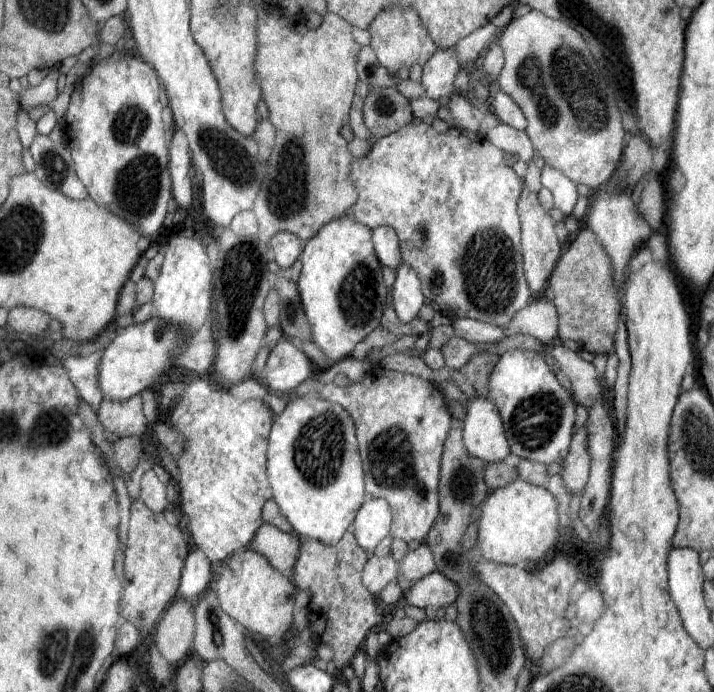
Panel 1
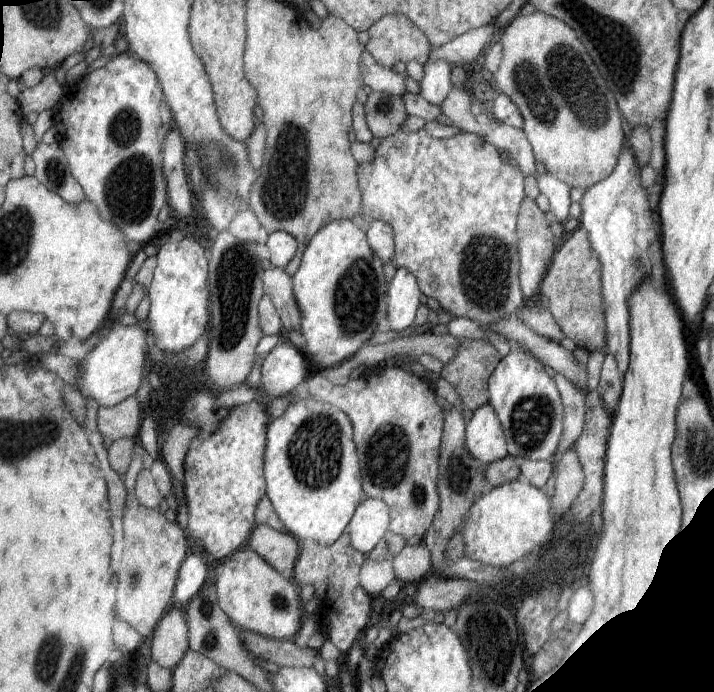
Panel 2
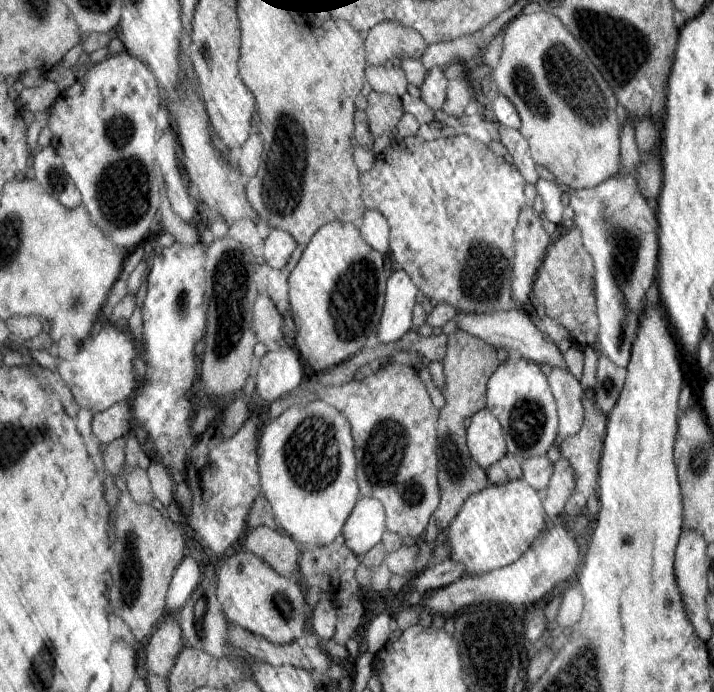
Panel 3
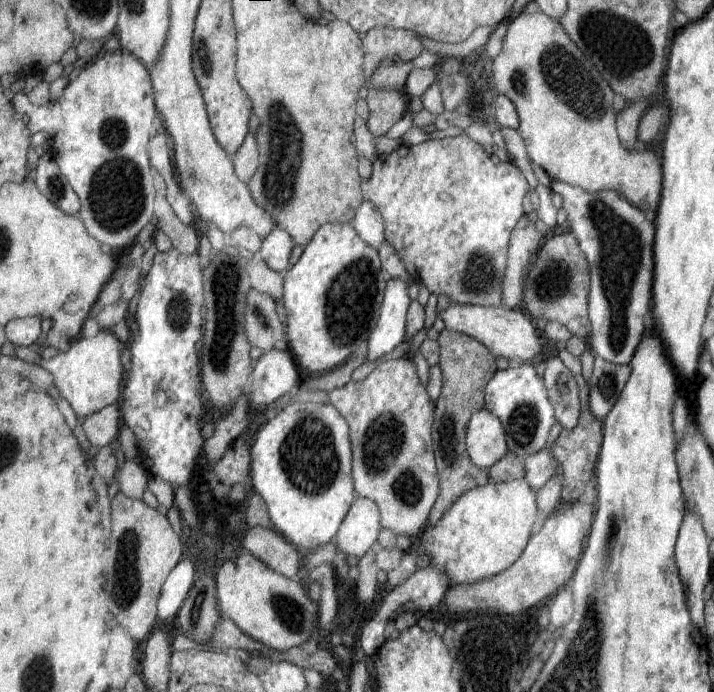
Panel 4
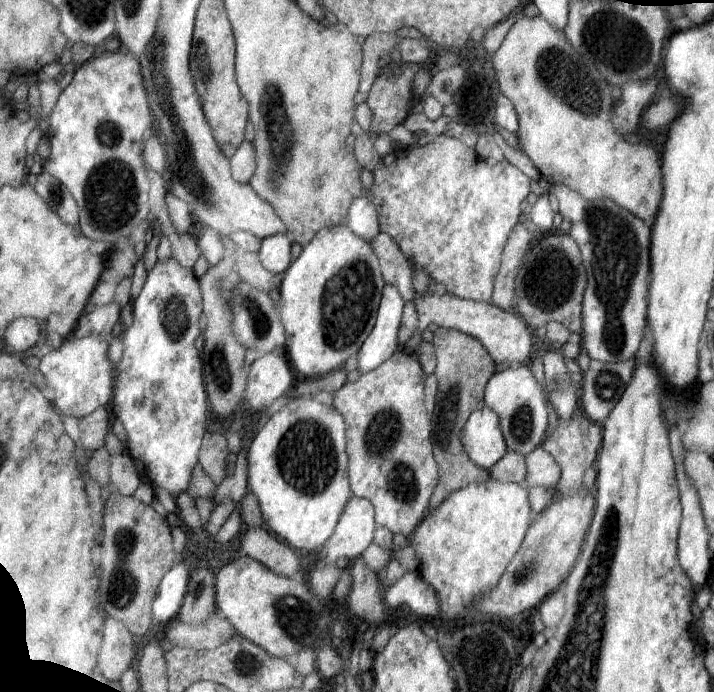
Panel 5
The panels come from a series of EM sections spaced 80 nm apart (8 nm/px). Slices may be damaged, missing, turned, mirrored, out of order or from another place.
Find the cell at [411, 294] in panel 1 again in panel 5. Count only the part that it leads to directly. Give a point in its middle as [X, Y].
[382, 343]

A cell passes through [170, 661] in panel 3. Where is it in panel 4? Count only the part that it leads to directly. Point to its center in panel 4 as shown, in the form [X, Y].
[155, 664]

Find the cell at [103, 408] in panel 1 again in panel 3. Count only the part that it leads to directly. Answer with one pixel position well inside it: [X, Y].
[107, 425]

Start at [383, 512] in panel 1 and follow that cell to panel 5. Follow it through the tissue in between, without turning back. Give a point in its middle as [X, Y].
[356, 530]

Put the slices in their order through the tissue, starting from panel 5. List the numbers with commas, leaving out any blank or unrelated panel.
5, 4, 3, 2, 1

